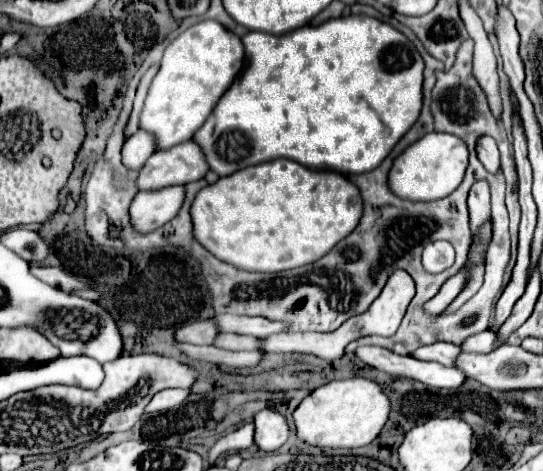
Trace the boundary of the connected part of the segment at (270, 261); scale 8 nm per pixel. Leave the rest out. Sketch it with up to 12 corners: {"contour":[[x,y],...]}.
{"contour":[[278,158],[202,188],[198,244],[248,272],[320,260],[362,216],[342,174]]}

